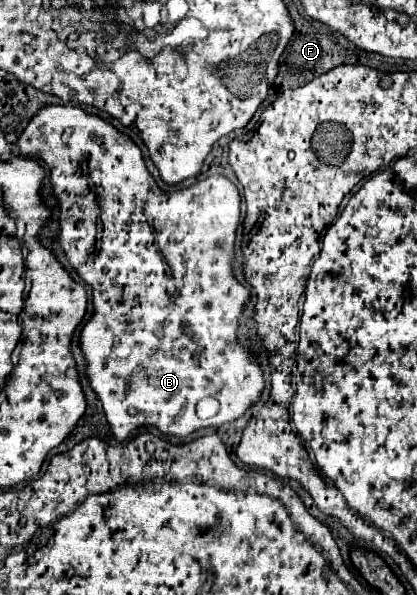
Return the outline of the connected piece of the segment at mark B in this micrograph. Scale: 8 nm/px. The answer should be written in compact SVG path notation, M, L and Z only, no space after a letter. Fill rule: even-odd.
M46 106L40 110L30 124L26 126L24 134L20 136L20 152L26 156L38 156L42 158L48 168L52 170L52 188L58 196L62 208L60 208L60 246L64 248L70 264L76 268L78 274L82 274L84 282L92 286L94 290L94 316L88 320L84 330L80 334L80 346L88 360L88 378L98 394L106 418L110 422L110 428L118 442L126 442L128 436L134 432L134 428L146 426L162 430L162 434L186 438L192 432L208 426L220 426L226 422L232 422L260 398L264 390L264 378L258 360L254 360L254 354L238 344L236 340L236 328L238 328L238 316L242 314L242 306L248 300L248 288L244 288L232 274L232 254L234 254L234 238L236 228L240 222L240 194L238 188L226 178L226 176L210 176L206 180L196 182L190 188L176 190L176 192L164 192L156 186L154 178L150 176L140 148L124 134L120 134L110 122L102 120L100 116L86 114L80 108L72 106Z

